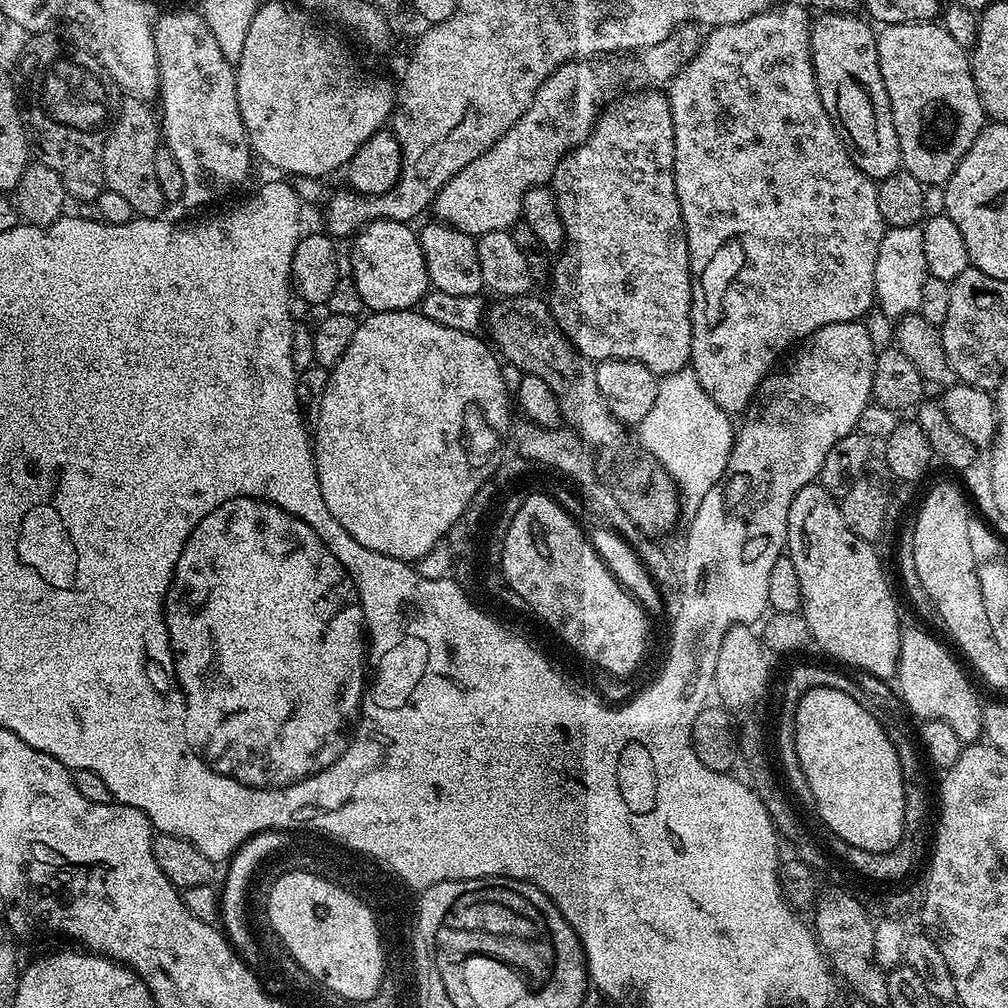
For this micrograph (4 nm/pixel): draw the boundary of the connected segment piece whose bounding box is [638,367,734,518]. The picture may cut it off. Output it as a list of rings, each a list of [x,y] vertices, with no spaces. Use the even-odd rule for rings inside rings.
[[[686,367],[681,372],[675,372],[669,376],[661,376],[659,382],[658,398],[654,398],[654,406],[650,410],[650,414],[646,414],[646,418],[638,426],[640,444],[644,447],[641,449],[652,459],[657,460],[661,468],[671,476],[680,493],[683,515],[691,518],[698,510],[702,498],[706,498],[710,486],[723,480],[728,471],[728,459],[732,453],[734,439],[733,417],[729,413],[723,412],[714,402],[714,398],[710,398],[710,394],[706,394],[706,390],[702,390],[691,367]]]

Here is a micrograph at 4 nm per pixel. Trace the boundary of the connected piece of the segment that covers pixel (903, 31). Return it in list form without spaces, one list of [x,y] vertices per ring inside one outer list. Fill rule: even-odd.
[[[936,22],[923,24],[889,24],[879,29],[878,66],[882,70],[882,82],[890,98],[890,110],[894,130],[898,134],[900,163],[903,171],[914,174],[921,184],[945,185],[955,174],[958,162],[970,150],[974,138],[985,126],[986,113],[976,83],[972,77],[972,61],[969,53]]]

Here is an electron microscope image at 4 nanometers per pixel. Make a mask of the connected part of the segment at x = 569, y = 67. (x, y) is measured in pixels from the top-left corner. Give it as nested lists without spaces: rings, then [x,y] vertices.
[[[682,24],[672,31],[666,42],[658,42],[658,46],[645,48],[631,58],[589,58],[571,60],[570,63],[563,64],[558,70],[554,70],[554,74],[550,74],[550,78],[546,78],[546,82],[542,82],[526,114],[522,114],[522,118],[518,118],[518,122],[510,126],[510,130],[506,130],[506,134],[502,134],[502,138],[498,138],[498,142],[490,146],[490,150],[474,158],[470,166],[454,174],[454,178],[450,178],[446,186],[442,186],[434,201],[435,219],[477,238],[494,230],[511,229],[512,225],[521,219],[522,198],[526,190],[539,188],[551,181],[558,162],[588,137],[596,124],[598,110],[603,109],[621,91],[619,88],[623,84],[632,83],[636,84],[632,86],[643,86],[648,90],[667,85],[680,73],[681,68],[690,62],[690,58],[700,49],[701,43],[701,29],[694,24]]]

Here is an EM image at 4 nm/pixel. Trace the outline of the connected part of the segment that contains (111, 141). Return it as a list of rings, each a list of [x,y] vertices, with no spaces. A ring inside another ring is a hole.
[[[125,95],[120,113],[115,113],[111,121],[112,133],[107,133],[102,154],[104,182],[107,191],[122,194],[130,202],[133,213],[140,218],[156,218],[166,207],[162,186],[158,186],[158,177],[154,175],[154,154],[162,144],[162,129],[158,116],[152,112],[145,101],[136,96]]]

